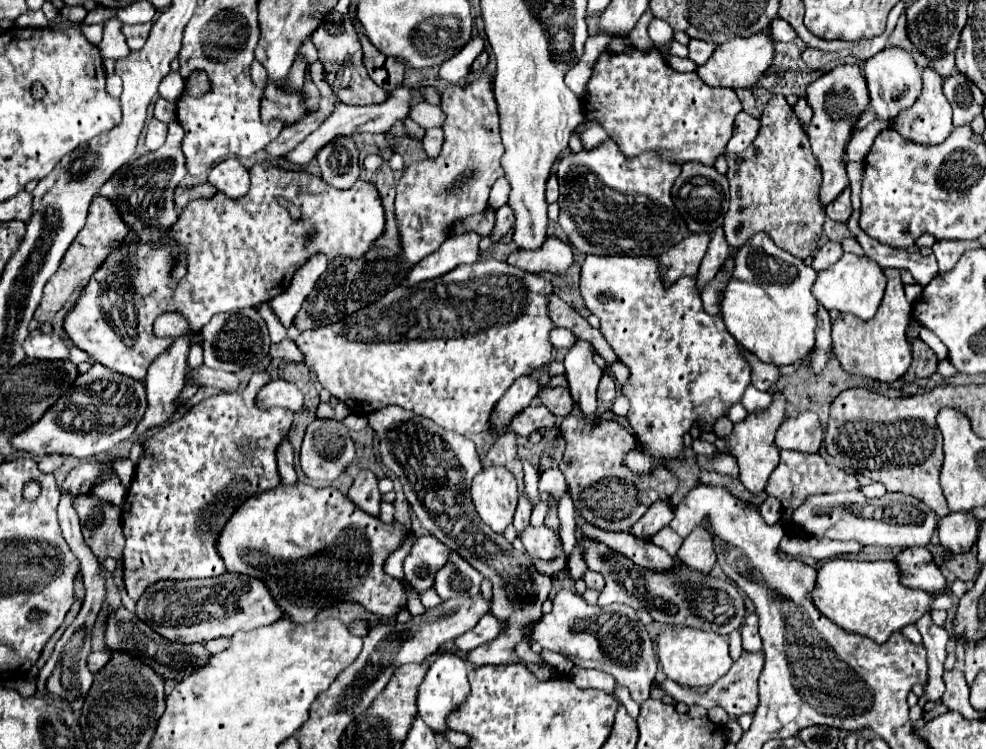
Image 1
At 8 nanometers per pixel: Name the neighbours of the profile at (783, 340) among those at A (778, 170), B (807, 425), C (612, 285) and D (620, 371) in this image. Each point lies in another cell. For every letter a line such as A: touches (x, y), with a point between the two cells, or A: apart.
A: touches (774, 242)
B: apart
C: touches (728, 331)
D: apart

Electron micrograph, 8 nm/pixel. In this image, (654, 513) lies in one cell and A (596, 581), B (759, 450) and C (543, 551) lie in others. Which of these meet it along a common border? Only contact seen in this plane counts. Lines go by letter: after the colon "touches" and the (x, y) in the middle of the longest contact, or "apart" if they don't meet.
A: apart
B: apart
C: apart

